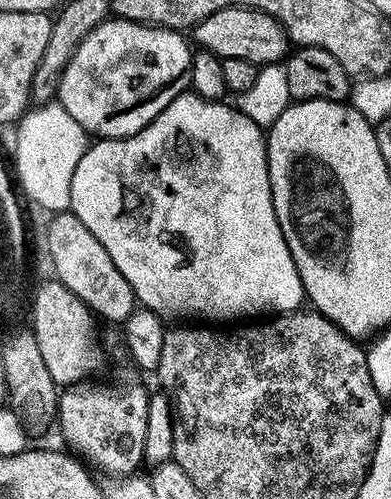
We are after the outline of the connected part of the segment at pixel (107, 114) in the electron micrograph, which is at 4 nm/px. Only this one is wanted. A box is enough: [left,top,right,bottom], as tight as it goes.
[58,16,193,138]

